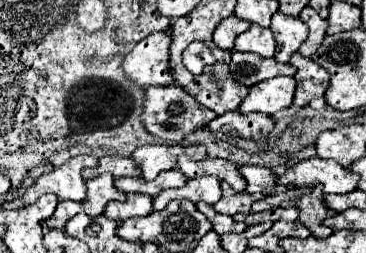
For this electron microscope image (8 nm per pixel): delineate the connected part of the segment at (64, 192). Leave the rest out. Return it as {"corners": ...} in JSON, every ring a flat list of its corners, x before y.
{"corners":[[79,155,67,161,63,167,39,177,23,195,23,203,31,205,45,193,55,193,59,201,83,201,85,199,85,181,81,169,97,167,97,159,89,155]]}

